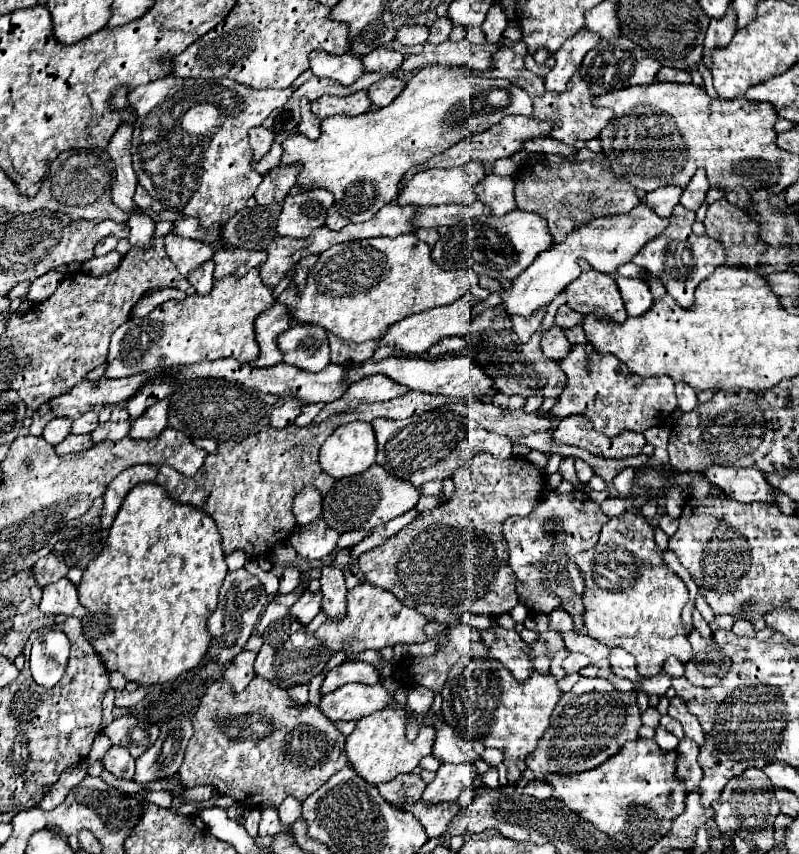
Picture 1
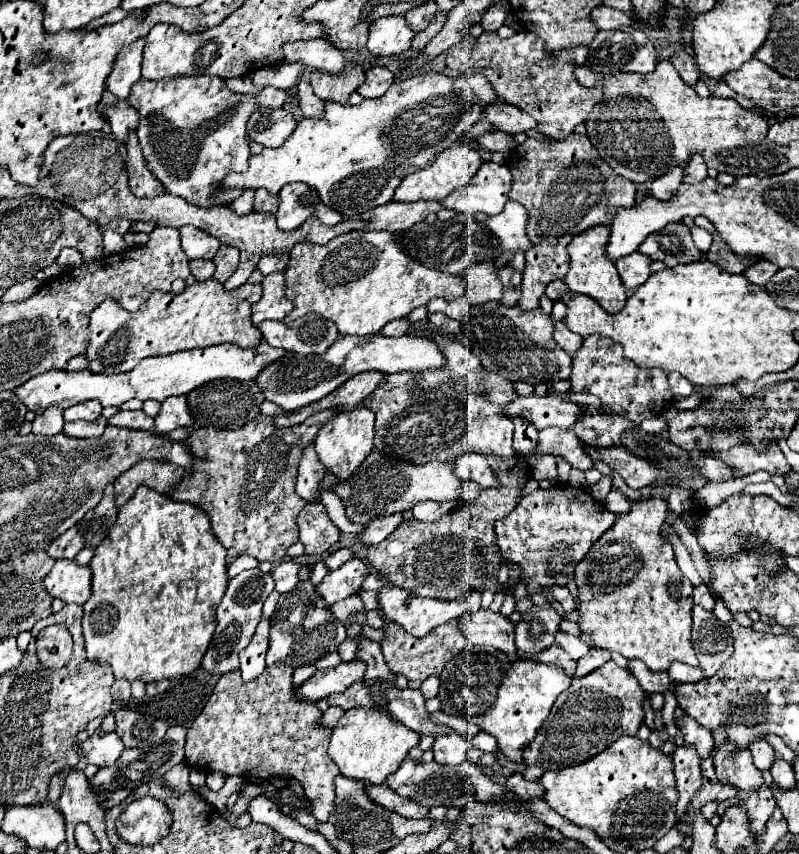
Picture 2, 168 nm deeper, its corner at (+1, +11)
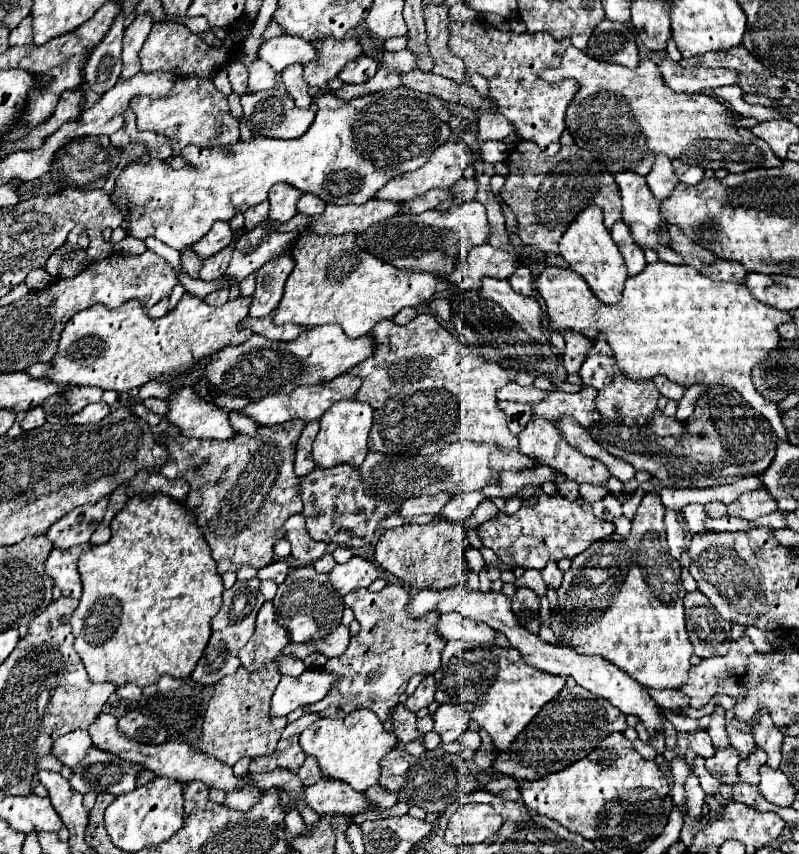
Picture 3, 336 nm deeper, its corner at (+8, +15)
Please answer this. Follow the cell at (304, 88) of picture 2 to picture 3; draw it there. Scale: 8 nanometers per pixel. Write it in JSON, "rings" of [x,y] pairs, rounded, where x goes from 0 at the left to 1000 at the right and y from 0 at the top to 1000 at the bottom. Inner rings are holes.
{"rings":[[[363,76],[353,83],[353,95],[358,100],[358,107],[363,109],[363,114],[368,116],[368,121],[375,128],[385,128],[390,125],[390,111],[385,107],[383,95],[378,93],[378,76]]]}

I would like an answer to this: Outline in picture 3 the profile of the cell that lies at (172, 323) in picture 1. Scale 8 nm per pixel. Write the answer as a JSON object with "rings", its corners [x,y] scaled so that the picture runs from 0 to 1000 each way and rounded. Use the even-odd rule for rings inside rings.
{"rings":[[[230,343],[223,357],[200,374],[190,374],[173,350],[158,352],[148,362],[135,362],[123,355],[98,364],[83,378],[60,444],[70,448],[118,451],[150,460],[160,460],[195,441],[210,444],[213,439],[233,434],[248,420],[273,413],[273,409],[313,397],[318,392],[315,385],[298,383],[300,376],[310,371],[313,350],[315,348],[300,345],[268,362],[243,343]]]}

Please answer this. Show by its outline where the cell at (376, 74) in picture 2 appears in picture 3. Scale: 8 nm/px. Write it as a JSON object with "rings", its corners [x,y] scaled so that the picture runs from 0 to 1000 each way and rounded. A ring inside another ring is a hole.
{"rings":[[[453,64],[446,71],[441,71],[438,76],[433,76],[423,90],[431,97],[438,97],[438,100],[458,97],[458,95],[463,95],[468,90],[471,81],[473,81],[473,71],[468,67],[463,67],[463,64]]]}

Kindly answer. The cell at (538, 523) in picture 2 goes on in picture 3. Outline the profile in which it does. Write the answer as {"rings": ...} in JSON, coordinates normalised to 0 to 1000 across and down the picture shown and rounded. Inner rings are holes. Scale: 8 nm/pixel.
{"rings":[[[676,575],[661,589],[656,589],[646,601],[636,603],[626,598],[618,608],[598,617],[598,629],[603,638],[616,643],[628,659],[633,659],[636,664],[673,666],[673,669],[678,669],[686,657],[718,655],[743,633],[756,631],[763,624],[768,624],[766,610],[743,605],[743,601],[731,598],[721,587],[713,587],[701,577],[683,580],[681,575]]]}

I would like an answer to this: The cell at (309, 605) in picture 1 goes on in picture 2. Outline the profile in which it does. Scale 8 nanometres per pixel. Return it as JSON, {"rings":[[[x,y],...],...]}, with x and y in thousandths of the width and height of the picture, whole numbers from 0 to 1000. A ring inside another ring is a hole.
{"rings":[[[444,652],[437,659],[432,659],[429,664],[424,664],[422,669],[412,669],[404,676],[404,680],[397,685],[397,694],[402,694],[402,699],[407,699],[409,708],[417,708],[419,704],[427,704],[427,701],[447,694],[462,671],[464,669],[459,666],[457,657]]]}

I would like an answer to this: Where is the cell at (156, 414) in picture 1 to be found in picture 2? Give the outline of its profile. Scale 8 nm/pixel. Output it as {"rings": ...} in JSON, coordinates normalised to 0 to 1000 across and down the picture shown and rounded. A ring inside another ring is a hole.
{"rings":[[[224,463],[224,465],[212,465],[212,470],[204,470],[199,486],[194,488],[194,500],[196,507],[212,507],[222,500],[242,500],[244,491],[237,481],[237,472],[234,472],[234,463]]]}

